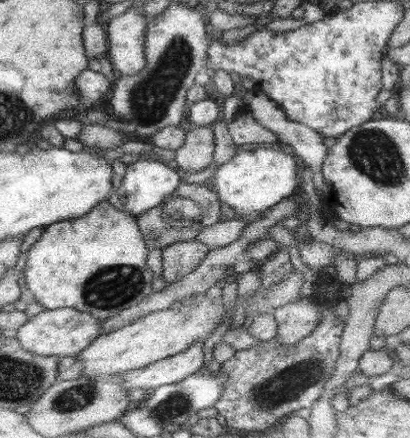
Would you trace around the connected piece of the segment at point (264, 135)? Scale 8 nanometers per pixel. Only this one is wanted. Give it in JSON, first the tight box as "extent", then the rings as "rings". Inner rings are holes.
{"extent":[227,103,280,148],"rings":[[[243,103],[234,121],[227,127],[232,143],[241,148],[245,148],[248,144],[254,143],[280,143],[274,133],[270,133],[268,129],[264,129],[264,127],[254,119],[252,112],[249,110],[249,106],[249,103]]]}

